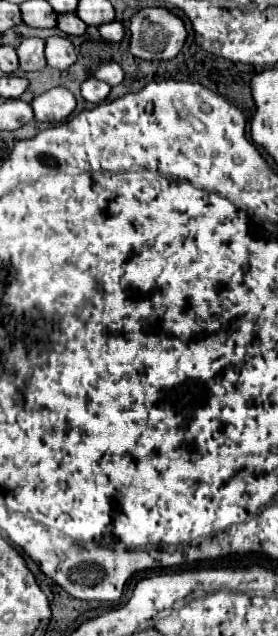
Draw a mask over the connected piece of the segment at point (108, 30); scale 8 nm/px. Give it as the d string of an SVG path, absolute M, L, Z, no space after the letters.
M118 21L104 23L98 27L98 31L106 41L122 41L122 37L124 37L124 27Z

